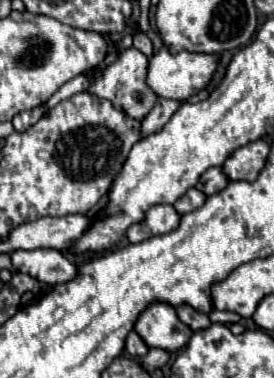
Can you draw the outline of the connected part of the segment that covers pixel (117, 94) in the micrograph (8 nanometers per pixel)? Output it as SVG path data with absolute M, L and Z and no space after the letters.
M126 48L122 50L116 60L112 64L108 64L106 68L98 70L98 68L92 68L88 70L86 74L90 74L90 84L86 88L86 92L98 96L98 98L104 98L104 100L110 100L114 108L122 110L126 116L134 118L134 120L142 120L156 104L158 96L156 92L146 84L146 74L148 74L148 58L138 52L136 48Z

